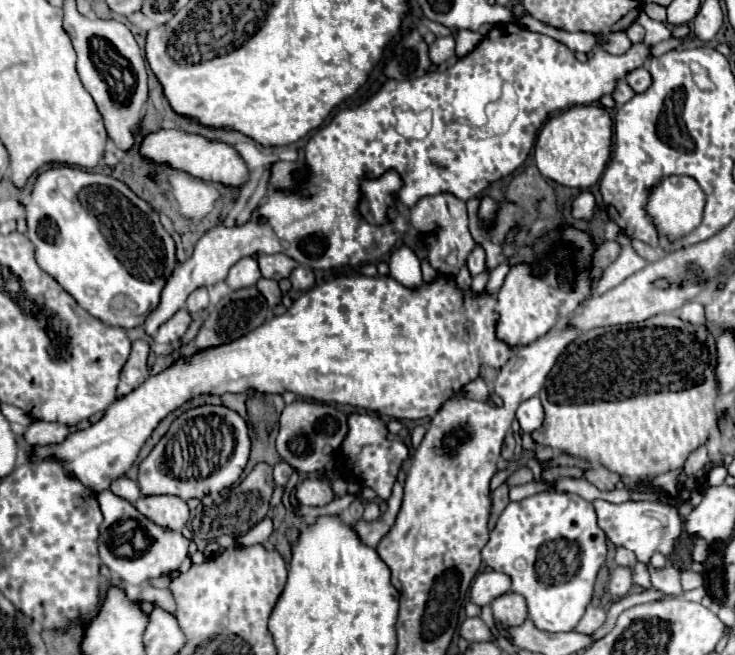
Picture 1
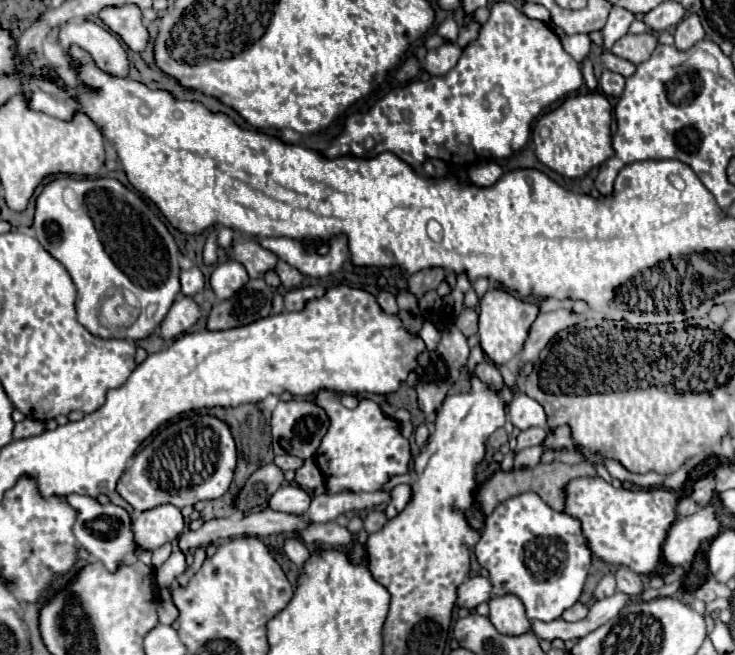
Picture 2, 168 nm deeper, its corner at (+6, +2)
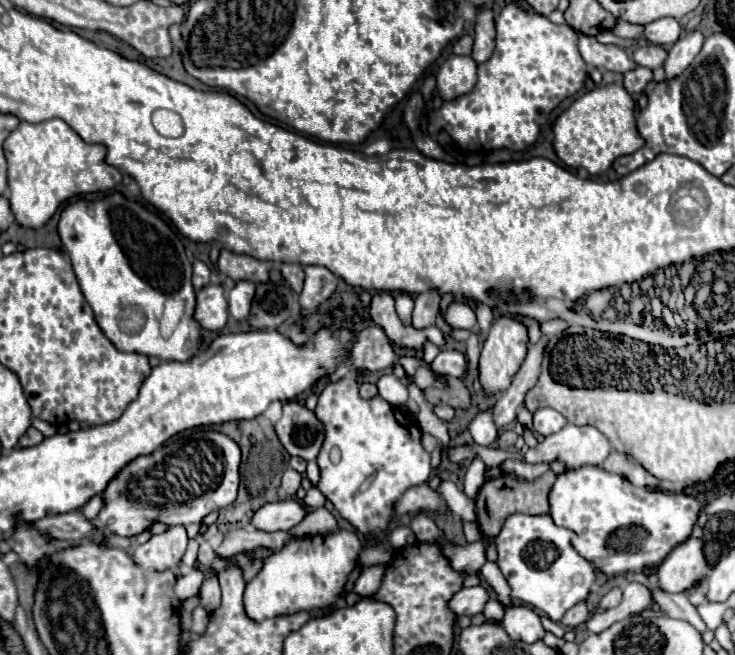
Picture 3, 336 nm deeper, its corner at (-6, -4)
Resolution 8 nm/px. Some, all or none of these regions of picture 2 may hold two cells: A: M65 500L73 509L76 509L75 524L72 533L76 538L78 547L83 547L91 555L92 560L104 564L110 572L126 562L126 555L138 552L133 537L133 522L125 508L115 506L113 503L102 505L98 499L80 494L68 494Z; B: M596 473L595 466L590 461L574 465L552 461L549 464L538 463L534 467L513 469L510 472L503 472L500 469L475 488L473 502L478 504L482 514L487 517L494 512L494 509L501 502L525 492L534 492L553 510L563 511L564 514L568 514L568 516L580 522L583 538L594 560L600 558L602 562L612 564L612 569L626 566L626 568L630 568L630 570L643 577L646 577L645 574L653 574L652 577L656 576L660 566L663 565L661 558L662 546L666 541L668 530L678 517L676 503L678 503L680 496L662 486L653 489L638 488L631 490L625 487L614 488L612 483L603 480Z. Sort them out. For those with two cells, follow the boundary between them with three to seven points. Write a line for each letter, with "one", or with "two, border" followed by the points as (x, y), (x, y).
A: one
B: two, border (597, 475), (584, 475), (570, 479), (562, 487), (564, 493), (563, 510)

